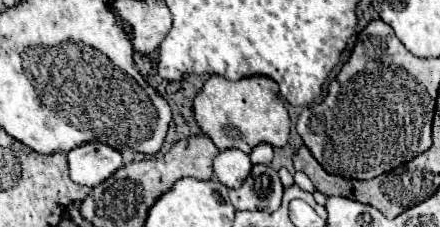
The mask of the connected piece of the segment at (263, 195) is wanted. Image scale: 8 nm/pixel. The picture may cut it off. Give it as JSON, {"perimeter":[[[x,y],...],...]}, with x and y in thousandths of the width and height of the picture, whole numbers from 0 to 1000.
{"perimeter":[[[580,727],[543,833],[520,841],[520,877],[539,930],[630,930],[643,868],[643,815],[625,744]]]}

